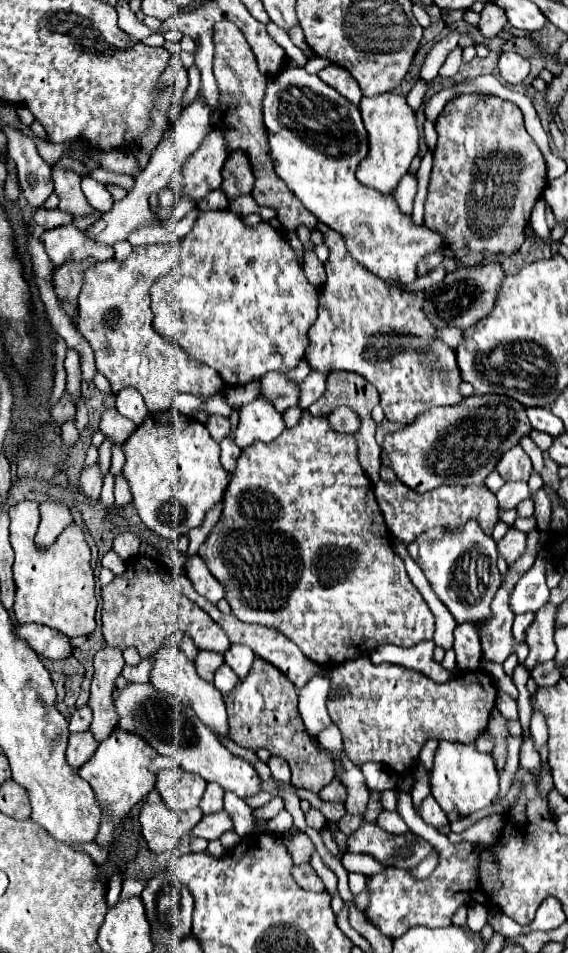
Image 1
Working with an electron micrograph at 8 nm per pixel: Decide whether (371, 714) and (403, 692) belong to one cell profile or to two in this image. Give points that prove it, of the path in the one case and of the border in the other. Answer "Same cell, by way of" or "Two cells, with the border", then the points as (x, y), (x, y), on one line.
Same cell, by way of (373, 714), (383, 703)

